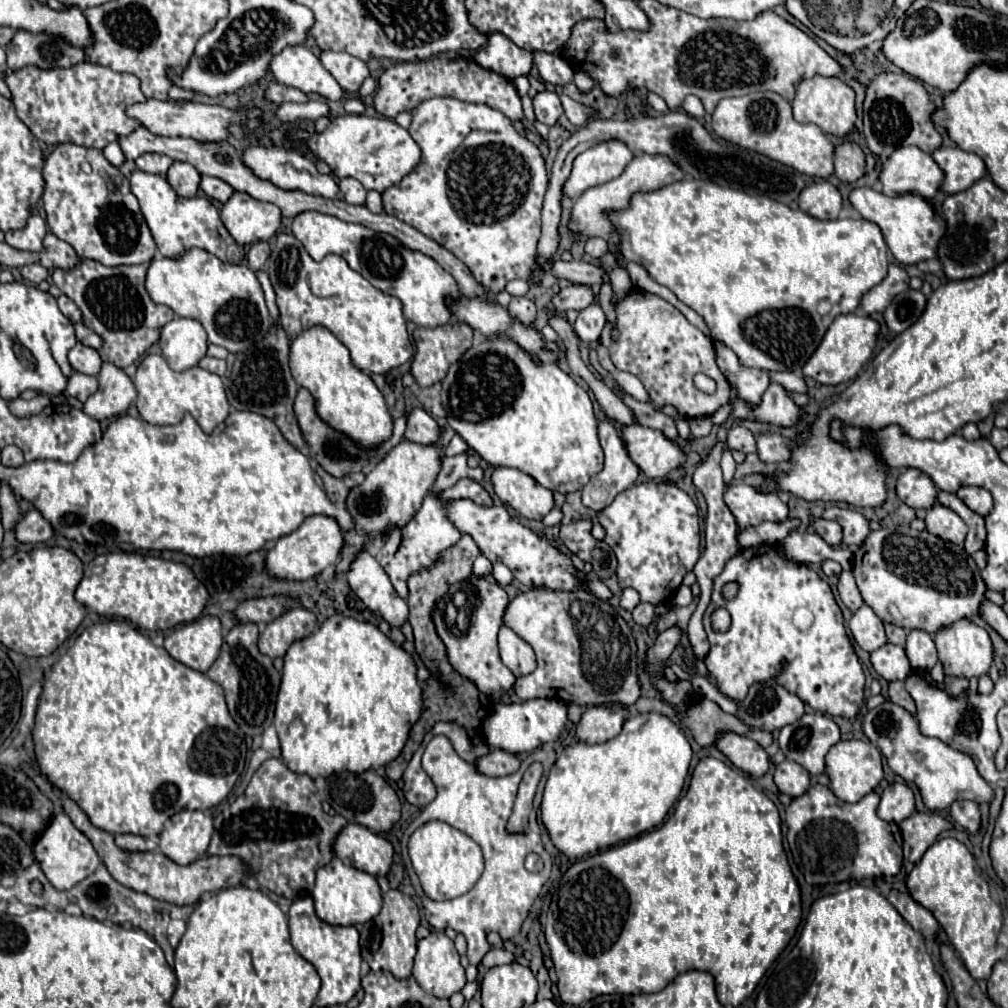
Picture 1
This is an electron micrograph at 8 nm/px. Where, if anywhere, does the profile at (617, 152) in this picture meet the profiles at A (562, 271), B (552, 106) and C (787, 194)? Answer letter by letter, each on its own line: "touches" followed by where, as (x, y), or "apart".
A: apart
B: apart
C: touches (590, 148)

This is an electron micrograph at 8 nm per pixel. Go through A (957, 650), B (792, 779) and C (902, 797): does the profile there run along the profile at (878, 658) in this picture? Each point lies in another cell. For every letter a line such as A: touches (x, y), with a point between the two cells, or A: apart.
A: apart
B: apart
C: apart

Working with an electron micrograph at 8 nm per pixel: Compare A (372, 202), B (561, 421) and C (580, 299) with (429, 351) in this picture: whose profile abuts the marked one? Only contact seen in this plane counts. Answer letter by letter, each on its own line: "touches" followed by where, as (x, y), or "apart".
A: apart
B: touches (456, 360)
C: apart

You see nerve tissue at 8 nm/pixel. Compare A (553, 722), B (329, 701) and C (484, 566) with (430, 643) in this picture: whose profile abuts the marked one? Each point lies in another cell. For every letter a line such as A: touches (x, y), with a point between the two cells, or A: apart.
A: touches (486, 718)
B: touches (409, 731)
C: touches (473, 563)

